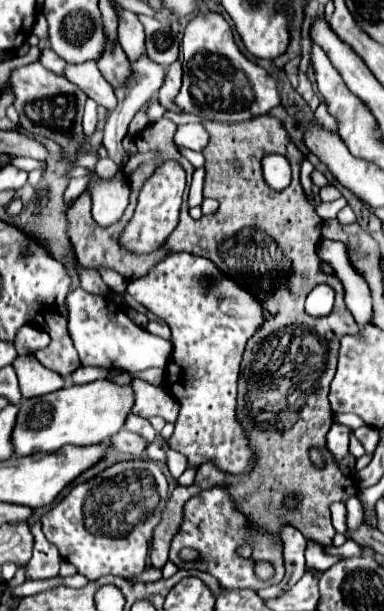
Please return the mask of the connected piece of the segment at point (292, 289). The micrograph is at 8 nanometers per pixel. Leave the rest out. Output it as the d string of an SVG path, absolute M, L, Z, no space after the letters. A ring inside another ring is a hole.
M261 115L261 117L255 117L251 121L245 121L240 123L222 123L217 121L203 121L203 127L207 129L209 133L209 143L207 147L203 149L203 155L205 155L205 185L203 185L203 197L229 197L229 188L231 188L231 199L221 199L221 207L217 209L217 213L213 215L203 215L199 221L191 219L188 208L188 193L189 186L192 180L194 167L183 155L179 155L175 143L173 143L173 133L177 129L175 123L171 123L169 119L161 119L157 123L151 123L147 125L139 137L135 139L137 143L137 149L139 151L151 151L151 149L157 149L161 151L161 157L139 167L133 175L127 177L127 183L131 187L131 203L129 203L129 209L125 211L125 217L123 221L119 221L117 225L109 227L109 229L103 229L99 227L93 217L91 217L91 199L89 199L89 191L83 191L79 195L79 199L73 203L73 207L69 209L69 225L67 225L67 235L71 239L71 245L73 245L73 251L77 255L77 261L83 265L83 267L111 267L115 269L117 273L121 273L123 277L127 279L137 279L137 277L143 277L143 255L135 255L135 253L127 253L123 247L119 247L119 237L121 237L121 231L123 227L129 223L131 215L133 215L133 209L135 209L135 201L137 201L137 195L143 187L143 183L147 181L149 175L153 175L155 171L155 163L161 165L164 161L172 159L178 161L184 168L186 173L187 186L183 194L183 202L179 211L179 225L175 227L175 231L167 237L165 241L165 249L157 249L153 253L149 253L151 261L161 261L165 255L171 255L171 253L181 253L181 251L187 251L187 253L193 253L193 255L201 255L201 257L207 257L209 261L213 261L227 277L235 279L241 287L245 287L249 293L257 295L259 301L263 303L263 311L265 311L265 323L263 327L260 327L255 334L247 341L246 347L242 356L241 361L241 375L239 375L239 389L237 389L237 421L247 427L249 425L249 447L255 449L255 465L251 469L249 475L237 475L233 477L231 473L221 473L221 469L215 467L215 463L205 463L199 467L197 475L195 475L195 481L193 485L189 487L183 487L183 485L177 485L175 491L171 493L171 499L163 511L163 519L161 523L155 527L155 535L153 535L153 543L151 543L151 567L155 569L161 569L165 563L167 563L167 553L169 553L169 543L175 535L175 531L179 529L181 525L181 517L183 517L183 503L205 491L205 489L211 489L213 485L225 485L229 489L229 495L233 497L233 501L237 503L237 507L249 515L249 519L253 521L253 525L261 525L265 529L269 529L277 541L279 539L279 527L283 523L291 523L295 525L307 539L313 537L313 541L321 541L321 545L331 545L333 537L335 537L335 527L331 523L331 513L329 513L329 505L333 501L347 501L349 495L358 493L357 483L351 479L349 483L349 477L345 477L337 463L333 461L333 457L325 457L325 467L315 467L309 459L309 451L313 447L317 447L321 453L325 449L325 435L331 427L331 409L329 409L329 383L335 375L335 369L337 369L337 351L339 351L339 341L343 335L347 333L357 333L359 325L355 323L351 311L345 307L345 301L343 301L343 285L337 277L331 277L327 273L321 271L321 259L317 257L317 245L321 241L321 225L323 225L323 219L315 213L315 209L309 205L307 197L305 197L305 191L299 183L299 167L301 167L301 161L305 159L305 155L291 143L291 137L287 135L285 127L281 125L279 119L271 117L271 115ZM269 153L281 153L285 155L289 161L291 161L291 167L293 167L293 179L291 179L291 185L283 191L273 191L265 179L263 179L263 173L261 173L261 159ZM319 283L327 283L335 289L335 295L337 295L337 307L333 307L333 311L325 317L311 317L305 313L305 297L311 293L311 289ZM265 345L265 353L267 353L267 359L255 359L260 347ZM285 495L293 495L299 505L287 513L287 505L285 505Z

